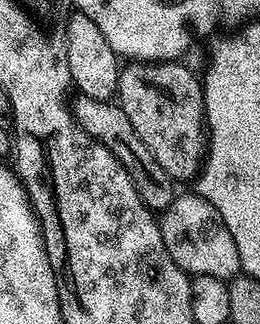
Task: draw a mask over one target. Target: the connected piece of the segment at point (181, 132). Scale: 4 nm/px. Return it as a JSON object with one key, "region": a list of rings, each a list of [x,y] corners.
{"region":[[[134,60],[121,68],[117,83],[116,99],[121,105],[123,114],[127,114],[131,126],[135,126],[135,134],[143,138],[147,150],[155,154],[155,162],[167,170],[174,182],[192,181],[201,169],[207,151],[207,125],[205,123],[205,93],[202,81],[177,60]]]}

